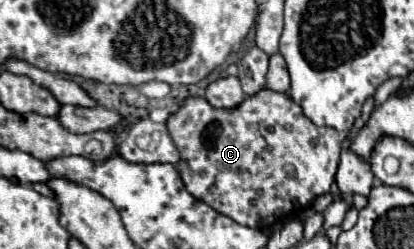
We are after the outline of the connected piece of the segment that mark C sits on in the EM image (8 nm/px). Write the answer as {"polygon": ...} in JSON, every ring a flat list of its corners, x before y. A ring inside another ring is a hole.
{"polygon":[[267,87,235,109,215,109,203,97,187,97,165,125,181,153,175,167,185,189,239,225,261,231,281,221,281,209,303,213,315,197,329,193,339,167,341,135,315,125,291,97]]}

